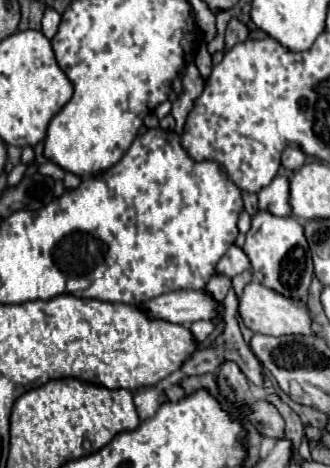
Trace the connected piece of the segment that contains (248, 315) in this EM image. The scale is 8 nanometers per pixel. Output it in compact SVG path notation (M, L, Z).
M250 282L246 284L242 296L240 296L240 318L242 322L258 334L268 334L268 336L284 336L284 334L310 334L310 314L308 308L302 302L290 300L280 296L274 290L264 288L260 282Z

